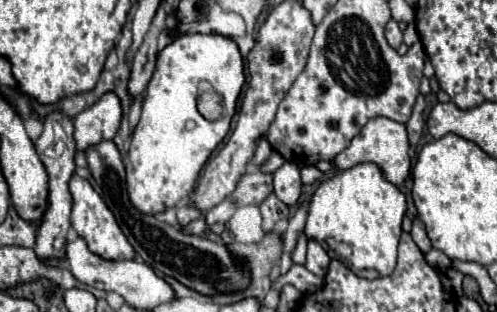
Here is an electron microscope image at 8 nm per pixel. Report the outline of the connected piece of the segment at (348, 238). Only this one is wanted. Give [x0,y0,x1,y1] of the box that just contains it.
[304,163,404,275]

